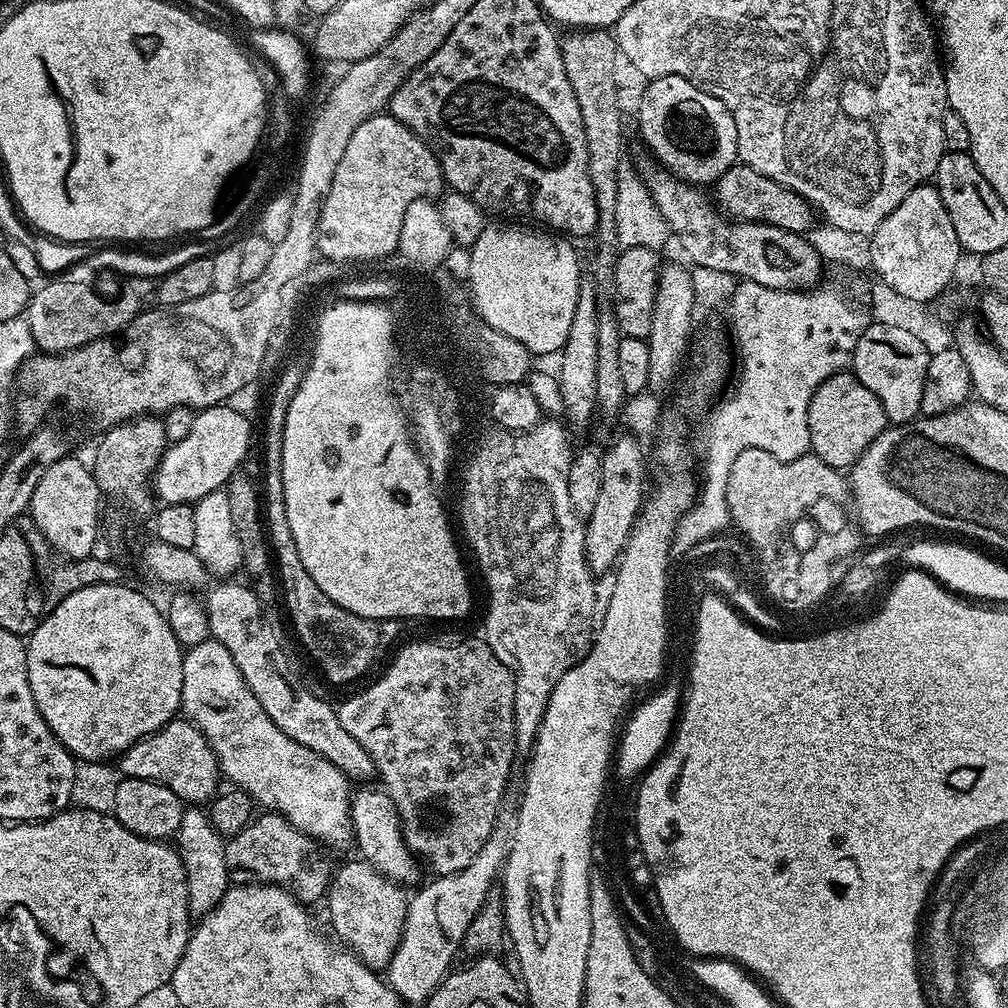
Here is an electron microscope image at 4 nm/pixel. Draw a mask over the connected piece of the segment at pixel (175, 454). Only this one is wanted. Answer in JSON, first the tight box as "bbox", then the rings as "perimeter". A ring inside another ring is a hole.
{"bbox":[154,403,254,504],"perimeter":[[[227,403],[196,412],[194,426],[186,438],[169,443],[156,468],[154,492],[164,504],[192,504],[206,494],[221,491],[247,457],[252,445],[254,424]]]}

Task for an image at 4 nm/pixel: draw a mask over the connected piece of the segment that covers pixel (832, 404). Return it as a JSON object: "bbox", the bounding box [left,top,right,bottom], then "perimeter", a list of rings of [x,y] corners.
{"bbox":[808,371,889,470],"perimeter":[[[851,371],[834,373],[826,382],[814,390],[808,411],[810,426],[810,452],[826,466],[841,470],[851,469],[852,463],[889,427],[882,402],[862,386],[862,382]]]}

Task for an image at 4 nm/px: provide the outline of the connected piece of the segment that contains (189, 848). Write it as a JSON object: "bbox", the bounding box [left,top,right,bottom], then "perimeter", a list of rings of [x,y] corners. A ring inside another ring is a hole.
{"bbox":[174,807,230,918],"perimeter":[[[185,807],[180,828],[176,831],[174,837],[174,844],[179,851],[186,870],[186,878],[188,879],[188,911],[193,917],[203,918],[207,916],[209,910],[229,890],[230,873],[226,866],[225,843],[225,837],[220,836],[218,830],[214,830],[211,815],[203,807]]]}

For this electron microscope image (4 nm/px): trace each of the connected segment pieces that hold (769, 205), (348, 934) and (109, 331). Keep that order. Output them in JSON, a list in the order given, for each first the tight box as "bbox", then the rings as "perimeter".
[{"bbox":[714,162,814,234],"perimeter":[[[737,162],[730,170],[726,170],[726,174],[722,174],[722,178],[716,181],[714,191],[715,203],[725,217],[740,222],[778,226],[782,230],[801,234],[808,234],[812,228],[814,209],[808,201],[745,164]]]},{"bbox":[326,858,409,974],"perimeter":[[[355,858],[349,864],[344,864],[335,869],[326,893],[328,900],[328,916],[332,919],[332,928],[336,931],[335,939],[344,945],[349,952],[353,952],[359,960],[380,974],[387,969],[388,964],[394,958],[394,954],[400,945],[400,939],[404,933],[404,923],[408,913],[409,893],[401,885],[395,884],[390,878],[386,878],[373,864],[363,858]]]},{"bbox":[26,278,141,354],"perimeter":[[[52,278],[49,284],[31,293],[26,319],[37,349],[44,354],[70,352],[95,340],[115,337],[123,333],[127,324],[141,309],[141,293],[128,288],[117,300],[103,300],[92,288],[76,280]]]}]

